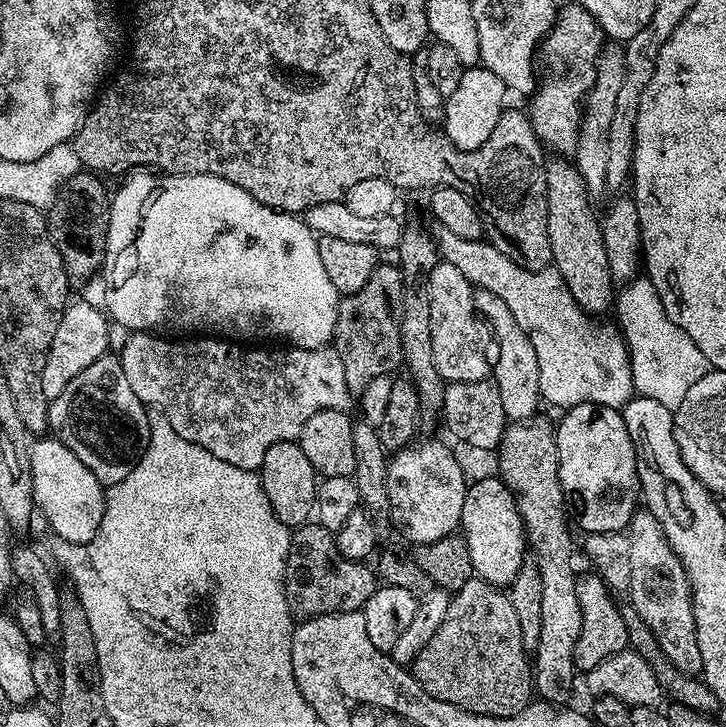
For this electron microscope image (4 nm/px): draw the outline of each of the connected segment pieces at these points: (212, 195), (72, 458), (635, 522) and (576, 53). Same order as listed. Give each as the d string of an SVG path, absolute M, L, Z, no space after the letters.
M140 170L135 174L129 175L124 185L121 186L110 200L108 210L108 249L104 252L106 261L106 310L107 313L124 328L132 328L133 333L150 332L153 334L215 334L220 338L235 338L240 342L268 342L264 340L284 340L285 345L293 348L323 348L335 337L336 319L338 318L338 306L342 299L342 293L336 289L334 282L330 282L330 278L326 274L325 268L322 266L322 258L318 255L317 235L311 232L304 225L303 219L299 215L290 212L280 212L276 208L266 206L262 202L255 200L250 194L246 194L246 190L242 190L242 186L234 186L230 182L226 182L226 178L218 178L217 176L208 176L207 174L194 174L193 176L173 176L171 174L157 174L152 170Z
M40 438L32 444L32 457L30 458L30 466L32 467L32 499L35 507L44 515L46 523L52 527L52 532L56 536L61 536L68 543L68 546L77 544L89 544L94 538L94 534L98 530L98 526L102 522L102 514L104 513L104 498L106 495L105 485L98 482L98 478L86 470L86 466L82 466L78 454L74 454L74 450L70 450L61 440L55 438Z
M638 510L632 515L626 535L630 537L630 586L626 596L638 610L638 618L650 626L662 654L674 662L674 666L687 676L700 676L703 673L702 650L698 650L692 587L686 570L674 554L658 518L647 510Z
M568 2L568 5L561 7L559 11L556 13L556 20L552 24L552 29L549 30L547 36L544 37L540 42L540 46L538 49L538 87L531 97L532 100L532 108L529 107L527 109L528 119L532 122L532 129L536 132L537 138L539 138L541 145L545 149L551 150L553 148L553 153L556 154L572 154L575 153L576 147L578 146L578 138L580 137L580 118L582 115L582 105L588 95L590 89L592 89L592 83L594 82L594 78L596 77L596 59L600 56L601 52L604 51L606 47L606 37L602 29L598 26L598 22L589 14L588 11L585 10L582 6L578 6L574 2Z

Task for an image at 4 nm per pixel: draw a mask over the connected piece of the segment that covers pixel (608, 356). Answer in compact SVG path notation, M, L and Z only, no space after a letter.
M440 228L434 236L441 260L458 266L468 281L480 290L498 294L534 342L538 354L538 386L545 405L567 410L579 404L601 404L605 408L623 409L636 392L628 344L615 327L603 328L578 306L555 267L532 272L518 266L502 250L483 239L467 240Z

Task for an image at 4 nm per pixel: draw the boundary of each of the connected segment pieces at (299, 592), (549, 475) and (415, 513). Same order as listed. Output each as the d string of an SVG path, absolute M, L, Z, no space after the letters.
M318 522L299 525L292 532L284 571L284 596L293 617L361 611L377 587L377 573L367 563L346 558L338 550L335 535L327 532Z
M540 419L518 420L505 427L498 449L498 455L500 455L498 475L508 489L516 495L516 509L520 511L520 517L524 523L526 544L530 549L531 559L538 566L538 574L542 574L542 630L538 630L538 646L534 650L534 692L539 699L560 706L571 694L572 683L575 680L577 683L578 680L574 650L582 634L582 606L578 602L576 593L578 571L576 572L576 564L572 561L572 551L575 548L577 551L578 544L572 541L572 536L568 533L569 513L566 511L566 497L558 474L556 430L553 421Z
M417 439L388 461L388 516L409 545L438 542L459 529L468 485L463 466L442 441Z

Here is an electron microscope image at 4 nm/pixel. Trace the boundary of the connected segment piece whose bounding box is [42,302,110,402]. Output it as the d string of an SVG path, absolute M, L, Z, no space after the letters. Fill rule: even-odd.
M83 302L69 303L68 309L62 314L62 322L58 322L54 342L50 342L50 354L46 358L46 367L42 370L42 394L46 394L48 401L58 398L58 394L62 394L62 390L66 390L66 386L70 386L70 382L74 382L74 378L78 378L78 374L86 370L86 366L91 366L93 362L98 362L98 358L106 355L109 351L108 322L110 324L109 317L99 308Z

